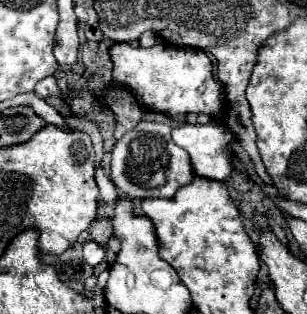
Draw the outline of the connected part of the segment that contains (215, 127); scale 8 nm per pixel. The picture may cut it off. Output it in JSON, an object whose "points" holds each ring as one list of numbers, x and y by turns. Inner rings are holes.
{"points":[[210,122,206,126,194,126,194,124,182,124,172,128,172,142,176,142,180,148,184,148,190,156,194,174,210,180,226,180,232,174,230,164,230,148,228,144,234,140,234,136,224,130,220,122]]}

